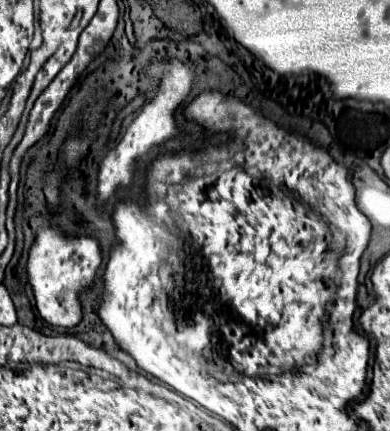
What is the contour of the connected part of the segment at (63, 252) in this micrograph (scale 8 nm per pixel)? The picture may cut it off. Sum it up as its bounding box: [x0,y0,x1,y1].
[28,226,102,328]

